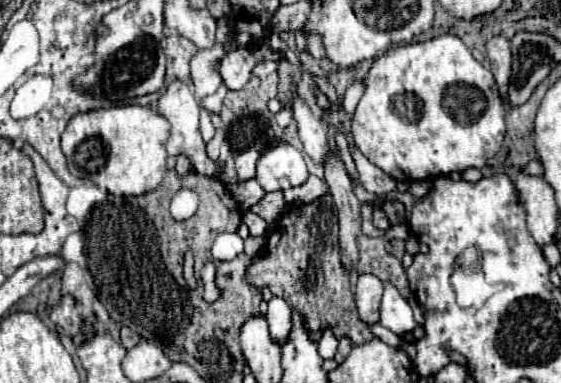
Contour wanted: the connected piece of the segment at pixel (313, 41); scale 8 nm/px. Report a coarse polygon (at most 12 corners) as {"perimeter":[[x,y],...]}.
{"perimeter":[[310,33],[308,51],[316,59],[326,57],[318,33]]}

